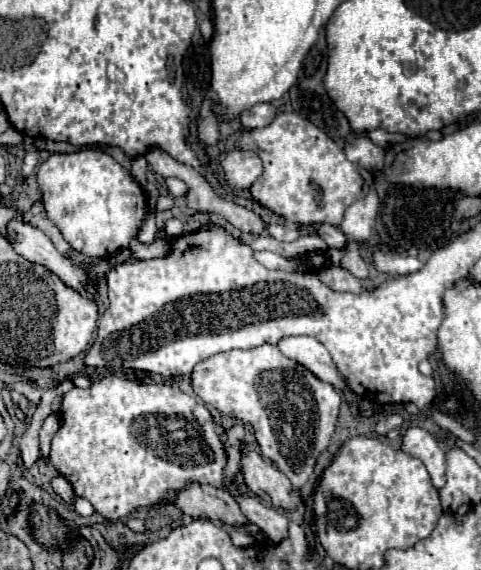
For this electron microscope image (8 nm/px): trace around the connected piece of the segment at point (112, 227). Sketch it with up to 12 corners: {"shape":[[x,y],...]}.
{"shape":[[108,153],[52,155],[38,185],[74,251],[128,247],[140,185]]}

